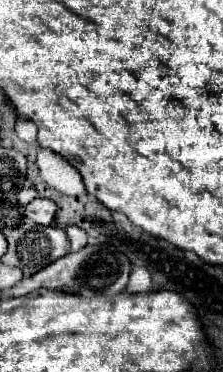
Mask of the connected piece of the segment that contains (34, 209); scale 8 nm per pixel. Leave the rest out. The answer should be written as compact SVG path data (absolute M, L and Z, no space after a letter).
M35 198L33 202L29 202L25 206L25 216L31 218L35 224L51 224L53 222L53 216L55 216L55 210L57 210L57 204L53 200L47 200L47 198Z

